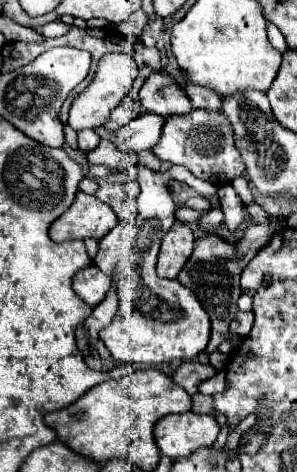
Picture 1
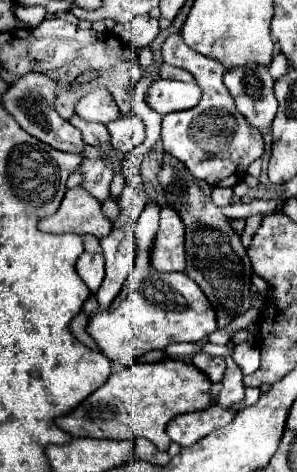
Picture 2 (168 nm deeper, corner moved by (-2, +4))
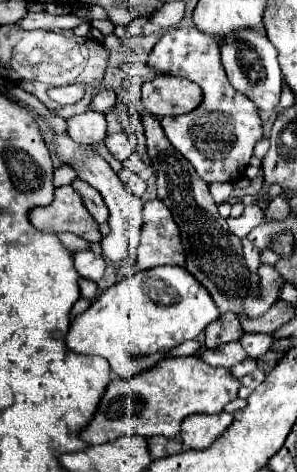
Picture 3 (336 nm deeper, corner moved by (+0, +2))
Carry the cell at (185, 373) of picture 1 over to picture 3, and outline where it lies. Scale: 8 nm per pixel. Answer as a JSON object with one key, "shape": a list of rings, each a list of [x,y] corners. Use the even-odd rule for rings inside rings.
{"shape":[[[227,342],[227,344],[221,344],[213,350],[203,350],[201,352],[201,358],[211,364],[211,366],[225,366],[225,368],[231,368],[239,362],[243,362],[247,358],[247,352],[243,350],[241,342]]]}

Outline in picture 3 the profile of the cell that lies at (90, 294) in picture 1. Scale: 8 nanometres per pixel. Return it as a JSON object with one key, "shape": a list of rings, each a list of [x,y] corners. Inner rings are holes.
{"shape":[[[93,250],[77,252],[73,256],[73,262],[75,262],[75,268],[77,268],[79,276],[87,278],[87,280],[93,280],[93,282],[99,282],[103,272],[105,272],[103,256],[99,252],[93,252]]]}

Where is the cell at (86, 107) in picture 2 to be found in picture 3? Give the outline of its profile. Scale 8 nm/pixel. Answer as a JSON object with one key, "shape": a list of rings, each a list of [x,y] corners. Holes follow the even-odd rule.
{"shape":[[[97,92],[97,96],[91,102],[91,110],[101,112],[101,114],[107,114],[113,108],[115,100],[117,100],[115,92]]]}

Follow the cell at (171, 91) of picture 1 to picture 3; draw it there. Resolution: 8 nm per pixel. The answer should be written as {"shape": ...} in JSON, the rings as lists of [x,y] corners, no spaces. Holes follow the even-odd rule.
{"shape":[[[155,76],[143,84],[141,102],[155,116],[179,116],[199,106],[201,88],[187,78]]]}

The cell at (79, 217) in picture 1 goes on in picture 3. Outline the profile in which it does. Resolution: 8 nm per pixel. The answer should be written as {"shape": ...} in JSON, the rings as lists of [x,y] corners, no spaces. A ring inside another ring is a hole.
{"shape":[[[73,186],[57,188],[49,206],[37,206],[29,210],[29,222],[41,232],[71,232],[91,244],[101,242],[97,222],[91,218]]]}

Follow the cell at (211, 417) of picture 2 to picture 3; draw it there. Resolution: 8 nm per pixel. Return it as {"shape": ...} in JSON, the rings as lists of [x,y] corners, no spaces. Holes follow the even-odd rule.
{"shape":[[[195,414],[187,416],[181,424],[183,446],[187,448],[207,448],[217,440],[233,422],[233,414]]]}

